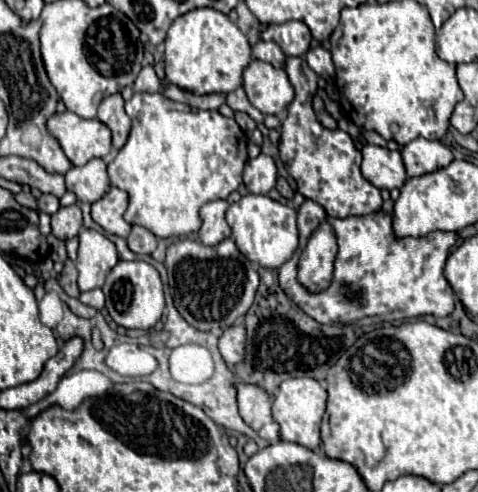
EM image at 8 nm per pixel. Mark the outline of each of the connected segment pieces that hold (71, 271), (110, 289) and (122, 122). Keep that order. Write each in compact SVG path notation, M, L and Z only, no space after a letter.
M66 260L64 262L64 270L62 270L62 274L60 274L60 286L62 286L62 290L68 294L68 296L80 296L80 290L78 290L78 286L76 286L76 278L78 278L78 270L76 270L76 266L74 266L74 262L72 260Z
M120 260L108 274L102 292L106 294L106 310L112 316L112 320L128 330L148 330L156 326L156 322L162 316L164 310L162 280L158 270L148 262Z
M110 94L98 106L98 120L112 130L112 146L120 150L130 132L130 118L124 112L124 98L120 94Z

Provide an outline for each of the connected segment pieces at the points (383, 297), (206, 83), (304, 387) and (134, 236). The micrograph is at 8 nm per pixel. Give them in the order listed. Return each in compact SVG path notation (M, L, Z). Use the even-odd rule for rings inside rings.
M308 198L298 208L298 230L300 246L278 270L278 282L298 308L320 324L352 324L366 316L380 316L386 322L402 322L424 314L448 316L454 310L454 292L444 278L444 264L450 246L456 244L456 232L436 230L436 244L432 238L398 238L392 228L392 216L382 210L368 216L332 218L320 204ZM322 220L326 220L338 236L338 256L334 260L334 274L328 288L310 292L298 282L298 258L306 248L308 236Z
M196 8L176 18L166 36L166 80L194 94L228 94L242 86L242 70L250 62L244 32L214 8Z
M288 378L284 380L276 394L272 404L272 418L280 426L280 438L288 442L296 442L300 446L306 446L310 450L316 450L320 446L320 422L326 410L326 390L318 380L312 378Z
M132 226L132 232L126 242L136 254L152 254L156 250L156 236L142 226Z

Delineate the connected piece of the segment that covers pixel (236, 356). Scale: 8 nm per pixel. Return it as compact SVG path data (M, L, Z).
M230 326L224 328L220 340L218 340L218 350L226 364L234 366L240 360L244 360L244 350L246 348L246 330L244 326Z

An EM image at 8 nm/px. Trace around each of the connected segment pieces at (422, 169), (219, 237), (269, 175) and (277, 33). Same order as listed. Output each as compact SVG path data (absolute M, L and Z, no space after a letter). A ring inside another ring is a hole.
M416 138L416 140L408 142L406 146L402 146L400 154L404 160L406 174L410 178L444 168L454 160L448 146L444 146L442 142L424 140L424 138Z
M214 200L200 208L200 218L202 218L200 240L206 246L216 246L230 236L232 230L228 228L228 222L226 222L226 210L228 210L226 200Z
M260 154L254 160L246 162L244 168L244 186L254 194L268 194L276 186L276 164L270 156Z
M292 20L284 24L270 24L260 34L260 38L276 42L286 56L304 56L312 44L310 28L300 20Z

